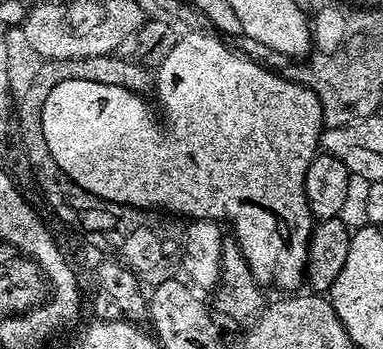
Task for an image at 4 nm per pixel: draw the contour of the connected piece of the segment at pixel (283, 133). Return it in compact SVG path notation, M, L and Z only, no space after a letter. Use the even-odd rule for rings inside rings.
M189 31L182 35L184 36L179 35L173 41L167 57L156 68L157 103L161 105L166 100L170 100L170 92L178 92L178 96L174 96L174 108L160 108L161 118L166 119L162 129L154 128L154 116L150 113L149 106L142 101L145 99L141 95L123 88L108 88L104 82L66 81L54 86L44 101L42 110L44 139L48 142L48 148L51 150L52 156L56 158L60 169L64 170L68 177L74 179L81 188L90 191L95 198L149 210L165 210L168 205L174 204L174 172L180 172L180 164L182 164L182 156L174 156L174 144L186 144L186 152L190 152L190 144L202 144L202 168L206 168L206 196L202 196L202 204L198 204L198 208L194 208L194 204L190 204L189 219L213 220L221 222L223 225L230 224L231 230L234 231L232 240L238 244L255 283L265 286L267 289L269 289L268 287L283 288L281 290L283 293L293 293L295 290L301 289L298 287L303 287L304 284L310 232L316 223L314 215L310 213L308 198L304 194L304 178L308 174L308 166L314 161L315 155L319 151L322 139L324 125L318 96L305 84L295 83L294 89L282 88L281 82L278 81L277 74L279 73L277 71L239 54L230 47L229 43L223 42L217 35L205 36ZM174 128L178 128L178 132L182 132L182 136L186 136L186 140L178 140L178 132L174 132Z

